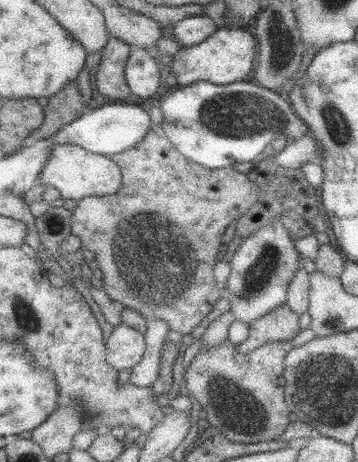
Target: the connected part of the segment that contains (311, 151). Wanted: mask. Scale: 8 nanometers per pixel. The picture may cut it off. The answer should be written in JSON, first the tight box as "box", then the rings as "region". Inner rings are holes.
{"box":[261,129,323,170],"region":[[[307,129],[306,135],[291,141],[289,145],[274,158],[263,158],[261,165],[264,169],[275,166],[296,170],[302,165],[315,163],[320,165],[323,162],[323,149],[319,141],[313,138],[312,130]]]}

